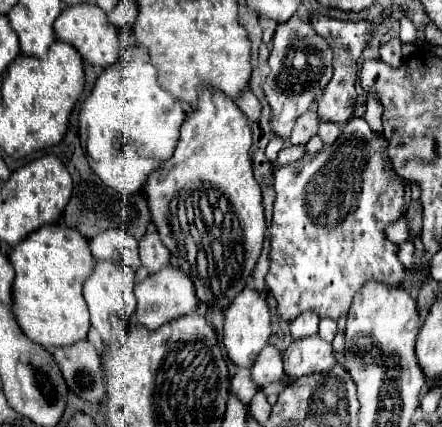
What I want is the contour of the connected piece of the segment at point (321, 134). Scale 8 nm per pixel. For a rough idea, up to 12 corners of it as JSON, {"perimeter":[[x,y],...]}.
{"perimeter":[[318,122],[318,138],[326,146],[340,134],[340,124]]}

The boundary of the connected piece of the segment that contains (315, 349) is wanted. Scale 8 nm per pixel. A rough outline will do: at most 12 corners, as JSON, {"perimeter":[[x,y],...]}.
{"perimeter":[[318,336],[292,342],[284,372],[326,372],[338,356]]}

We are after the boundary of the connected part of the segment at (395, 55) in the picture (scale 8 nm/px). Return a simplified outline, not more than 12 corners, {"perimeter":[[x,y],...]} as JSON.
{"perimeter":[[400,38],[380,45],[379,58],[396,68],[403,60]]}

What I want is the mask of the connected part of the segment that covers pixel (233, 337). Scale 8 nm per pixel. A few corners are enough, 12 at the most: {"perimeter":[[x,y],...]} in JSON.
{"perimeter":[[244,288],[224,312],[224,346],[250,368],[268,344],[270,308]]}

